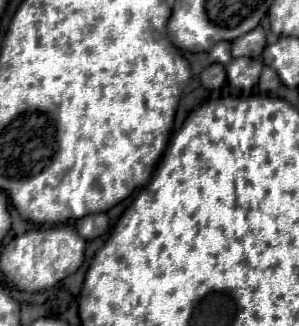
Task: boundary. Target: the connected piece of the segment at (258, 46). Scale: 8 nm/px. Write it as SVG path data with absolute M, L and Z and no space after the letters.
M258 26L254 30L250 30L250 34L244 34L242 38L236 38L232 42L232 56L240 58L240 56L250 56L250 58L258 58L262 54L266 46L266 34L264 30Z

